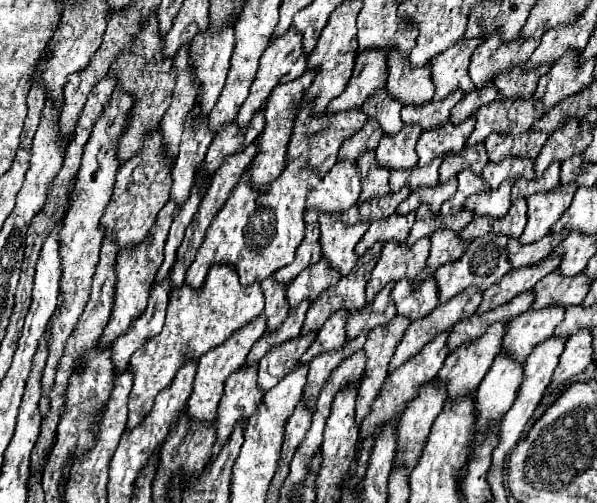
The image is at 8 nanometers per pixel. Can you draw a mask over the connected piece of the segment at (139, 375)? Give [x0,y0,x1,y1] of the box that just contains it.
[126,264,264,432]

